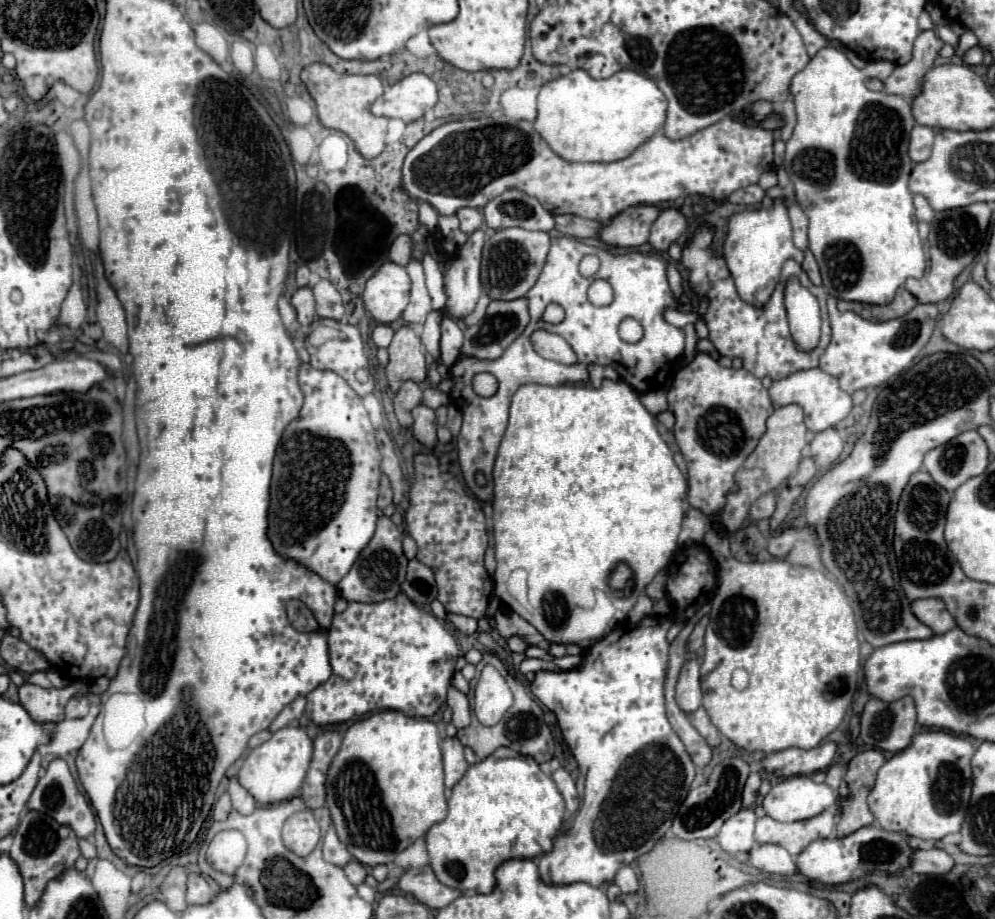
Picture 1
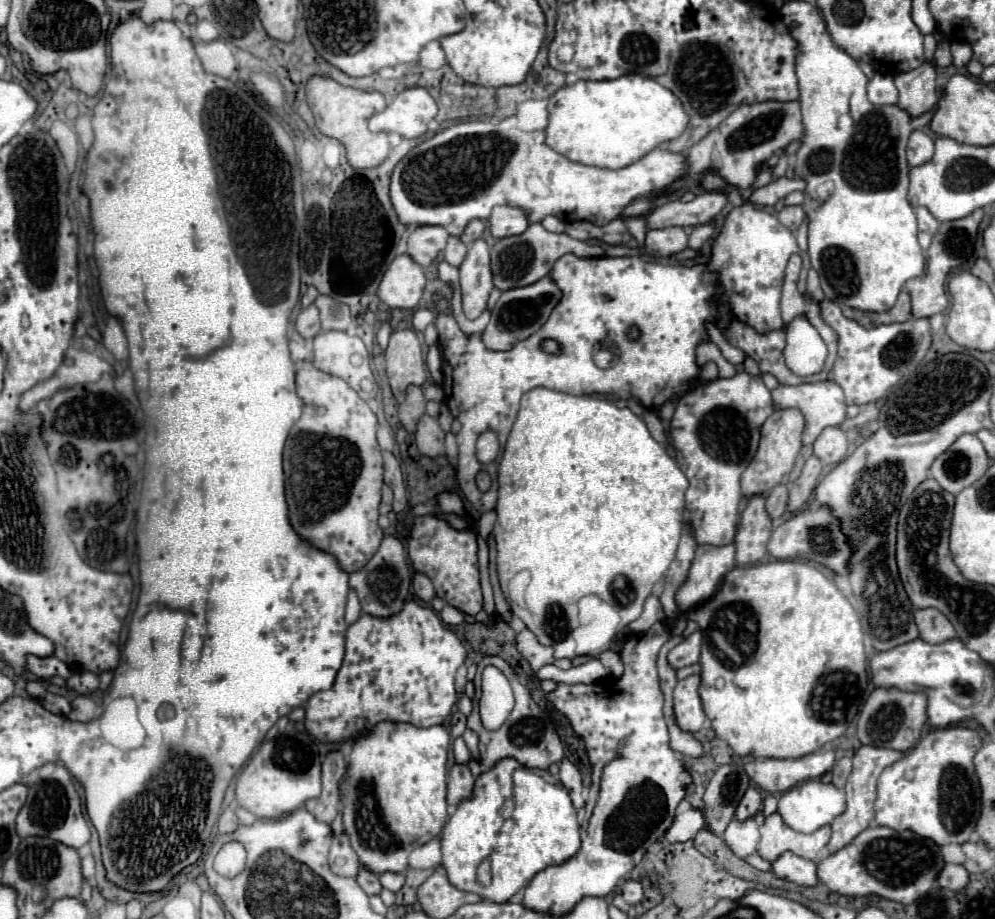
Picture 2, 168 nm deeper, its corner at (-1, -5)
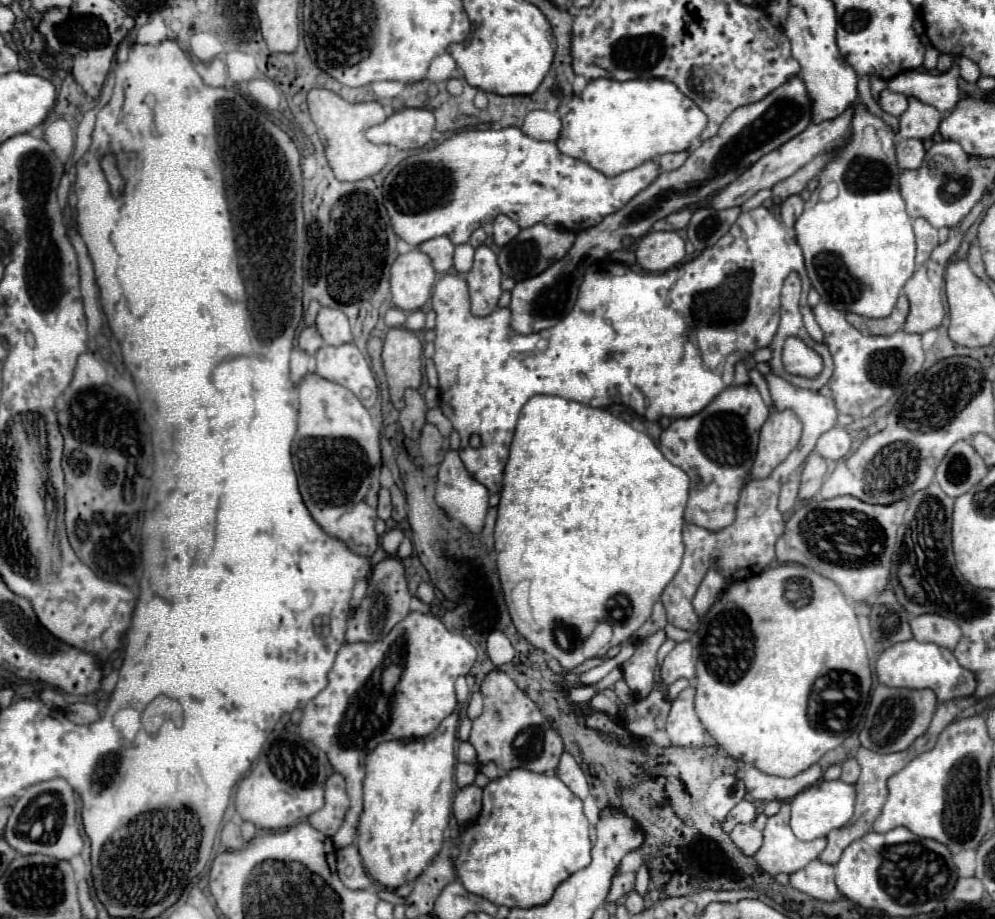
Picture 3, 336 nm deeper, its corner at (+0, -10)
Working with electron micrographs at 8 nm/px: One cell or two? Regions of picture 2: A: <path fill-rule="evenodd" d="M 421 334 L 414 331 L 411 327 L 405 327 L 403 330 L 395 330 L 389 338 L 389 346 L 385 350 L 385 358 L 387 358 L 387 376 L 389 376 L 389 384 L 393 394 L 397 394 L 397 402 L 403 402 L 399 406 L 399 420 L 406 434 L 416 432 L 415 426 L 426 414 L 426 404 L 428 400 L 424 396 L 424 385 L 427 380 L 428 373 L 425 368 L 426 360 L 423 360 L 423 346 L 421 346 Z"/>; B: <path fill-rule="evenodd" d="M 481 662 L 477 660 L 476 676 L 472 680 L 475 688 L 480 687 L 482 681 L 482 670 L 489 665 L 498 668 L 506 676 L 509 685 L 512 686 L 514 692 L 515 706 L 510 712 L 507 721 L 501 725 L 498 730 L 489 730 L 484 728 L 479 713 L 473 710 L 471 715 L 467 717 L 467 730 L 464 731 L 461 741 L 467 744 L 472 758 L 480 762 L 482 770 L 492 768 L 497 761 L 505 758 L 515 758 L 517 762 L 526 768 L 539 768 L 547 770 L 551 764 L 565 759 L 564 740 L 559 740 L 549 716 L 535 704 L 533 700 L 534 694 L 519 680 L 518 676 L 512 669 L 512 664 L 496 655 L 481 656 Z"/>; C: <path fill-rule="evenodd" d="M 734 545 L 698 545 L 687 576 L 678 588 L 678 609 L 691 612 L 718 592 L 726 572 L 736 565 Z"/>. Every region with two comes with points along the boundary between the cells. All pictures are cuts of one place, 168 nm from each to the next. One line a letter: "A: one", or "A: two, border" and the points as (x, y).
A: two, border (423, 388), (411, 384), (405, 390), (403, 401)
B: two, border (467, 729), (469, 728), (477, 736), (479, 761)
C: one

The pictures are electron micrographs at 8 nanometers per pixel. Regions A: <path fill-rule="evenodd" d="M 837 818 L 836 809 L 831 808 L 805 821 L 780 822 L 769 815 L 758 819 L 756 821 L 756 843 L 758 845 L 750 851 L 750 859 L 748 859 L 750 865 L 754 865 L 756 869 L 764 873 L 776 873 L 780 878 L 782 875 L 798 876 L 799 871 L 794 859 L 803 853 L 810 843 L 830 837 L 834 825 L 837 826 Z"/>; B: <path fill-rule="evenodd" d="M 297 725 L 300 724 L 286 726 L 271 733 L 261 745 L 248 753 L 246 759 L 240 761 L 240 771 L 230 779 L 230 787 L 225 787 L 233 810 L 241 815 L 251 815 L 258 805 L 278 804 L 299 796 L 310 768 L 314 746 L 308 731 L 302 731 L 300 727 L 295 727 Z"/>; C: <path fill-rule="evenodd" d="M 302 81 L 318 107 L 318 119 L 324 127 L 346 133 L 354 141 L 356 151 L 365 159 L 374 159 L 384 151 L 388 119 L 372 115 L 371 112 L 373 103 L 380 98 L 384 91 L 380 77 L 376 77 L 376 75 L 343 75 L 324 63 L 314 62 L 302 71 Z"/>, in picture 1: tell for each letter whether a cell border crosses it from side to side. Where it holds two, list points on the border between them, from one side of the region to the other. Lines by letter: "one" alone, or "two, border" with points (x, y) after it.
A: two, border (758, 845), (765, 843), (779, 844), (794, 858)
B: two, border (235, 775), (239, 784), (257, 805)
C: one

